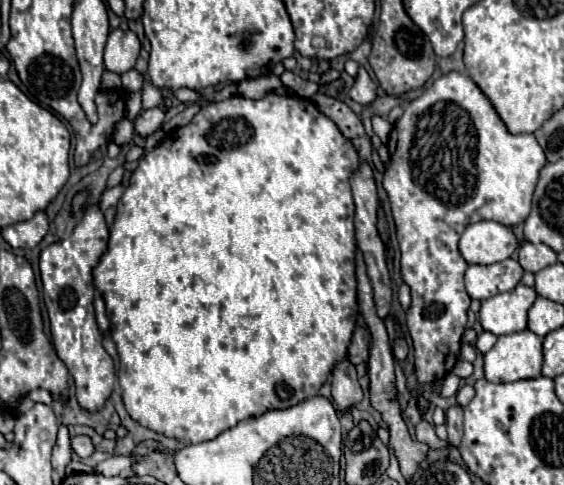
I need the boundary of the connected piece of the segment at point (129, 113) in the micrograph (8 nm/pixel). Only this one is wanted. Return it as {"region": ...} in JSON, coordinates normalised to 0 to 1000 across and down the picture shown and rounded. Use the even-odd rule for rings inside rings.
{"region":[[[232,190],[223,208],[223,241],[236,247],[252,225],[252,202],[248,190]]]}

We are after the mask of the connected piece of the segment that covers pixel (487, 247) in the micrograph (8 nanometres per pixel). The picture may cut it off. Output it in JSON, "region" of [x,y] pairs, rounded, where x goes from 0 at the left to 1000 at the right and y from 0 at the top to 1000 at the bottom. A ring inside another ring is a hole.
{"region":[[[856,454],[832,462],[814,495],[814,520],[832,544],[874,544],[899,536],[920,507],[902,466]]]}

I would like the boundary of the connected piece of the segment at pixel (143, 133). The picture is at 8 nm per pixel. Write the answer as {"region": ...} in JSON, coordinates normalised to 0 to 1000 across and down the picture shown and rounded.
{"region":[[[282,221],[252,231],[239,243],[239,272],[243,272],[250,285],[261,285],[261,280],[271,276],[278,264],[287,262],[291,243],[293,233]]]}

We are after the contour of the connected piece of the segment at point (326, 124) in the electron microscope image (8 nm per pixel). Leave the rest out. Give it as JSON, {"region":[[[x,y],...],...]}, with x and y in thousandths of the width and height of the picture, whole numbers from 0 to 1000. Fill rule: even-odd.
{"region":[[[473,194],[459,206],[445,206],[445,202],[431,202],[431,198],[410,198],[402,206],[381,210],[381,214],[367,214],[360,219],[342,247],[332,260],[321,260],[314,268],[307,268],[278,305],[271,305],[264,318],[257,318],[246,330],[246,342],[239,346],[239,355],[229,367],[229,384],[222,388],[211,421],[207,421],[207,445],[204,458],[197,466],[197,487],[193,487],[193,503],[190,503],[190,520],[179,528],[176,544],[165,557],[165,577],[168,577],[168,594],[179,602],[186,631],[190,631],[190,652],[193,652],[193,668],[197,668],[197,693],[200,705],[207,713],[211,726],[211,746],[215,759],[207,767],[215,804],[218,804],[218,829],[222,841],[229,849],[229,858],[236,866],[243,866],[250,878],[268,882],[296,903],[328,903],[342,915],[349,911],[363,911],[371,903],[381,903],[385,895],[392,895],[392,887],[402,887],[406,878],[417,878],[420,870],[466,854],[470,845],[480,841],[512,841],[523,837],[544,821],[559,821],[566,812],[566,800],[580,788],[587,763],[615,734],[615,713],[622,705],[629,668],[633,668],[633,647],[637,647],[637,631],[633,631],[633,577],[629,577],[629,515],[633,515],[633,495],[629,495],[629,466],[626,466],[626,449],[629,449],[629,421],[622,408],[622,363],[626,355],[637,346],[637,318],[626,301],[626,293],[619,285],[608,280],[608,272],[601,268],[601,260],[576,239],[551,206],[544,202],[527,202],[527,198],[495,198],[495,194]]]}

